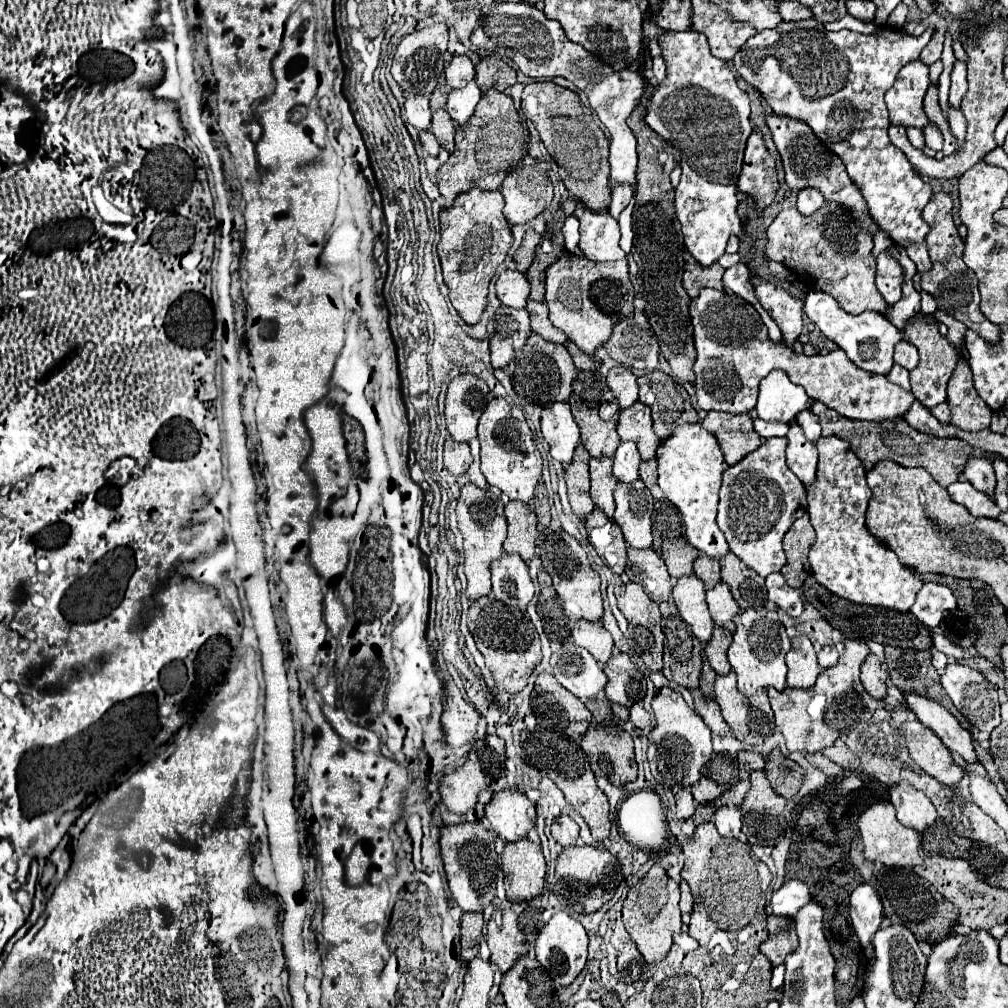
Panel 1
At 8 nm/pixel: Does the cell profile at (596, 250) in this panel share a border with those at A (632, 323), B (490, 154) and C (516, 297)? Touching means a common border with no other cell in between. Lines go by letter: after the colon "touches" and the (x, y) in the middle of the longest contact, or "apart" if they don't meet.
A: apart
B: apart
C: apart

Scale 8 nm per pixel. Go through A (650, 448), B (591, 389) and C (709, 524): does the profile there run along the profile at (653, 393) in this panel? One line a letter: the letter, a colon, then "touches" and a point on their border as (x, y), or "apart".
A: touches (651, 419)
B: apart
C: touches (681, 424)

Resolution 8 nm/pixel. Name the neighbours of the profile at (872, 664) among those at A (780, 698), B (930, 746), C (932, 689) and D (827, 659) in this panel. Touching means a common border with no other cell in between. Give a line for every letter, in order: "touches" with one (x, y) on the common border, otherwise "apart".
A: touches (862, 684)
B: apart
C: touches (885, 669)
D: apart

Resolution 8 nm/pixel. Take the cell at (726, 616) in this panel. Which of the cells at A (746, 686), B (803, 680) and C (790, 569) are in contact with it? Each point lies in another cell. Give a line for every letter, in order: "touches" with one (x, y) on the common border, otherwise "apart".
A: touches (734, 622)
B: apart
C: apart

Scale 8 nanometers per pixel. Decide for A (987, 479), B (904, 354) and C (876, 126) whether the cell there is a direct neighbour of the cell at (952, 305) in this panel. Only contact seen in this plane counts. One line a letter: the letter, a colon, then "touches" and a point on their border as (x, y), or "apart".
A: apart
B: apart
C: touches (926, 235)

